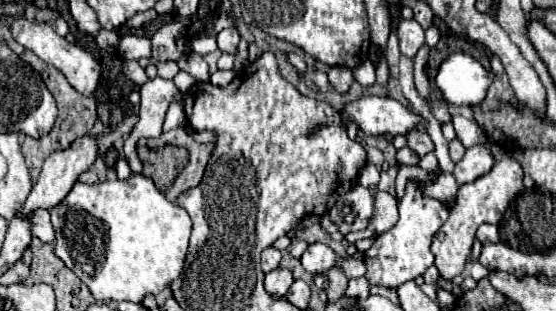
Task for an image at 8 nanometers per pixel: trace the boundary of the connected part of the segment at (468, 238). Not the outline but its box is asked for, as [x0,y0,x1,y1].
[432,153,524,279]

